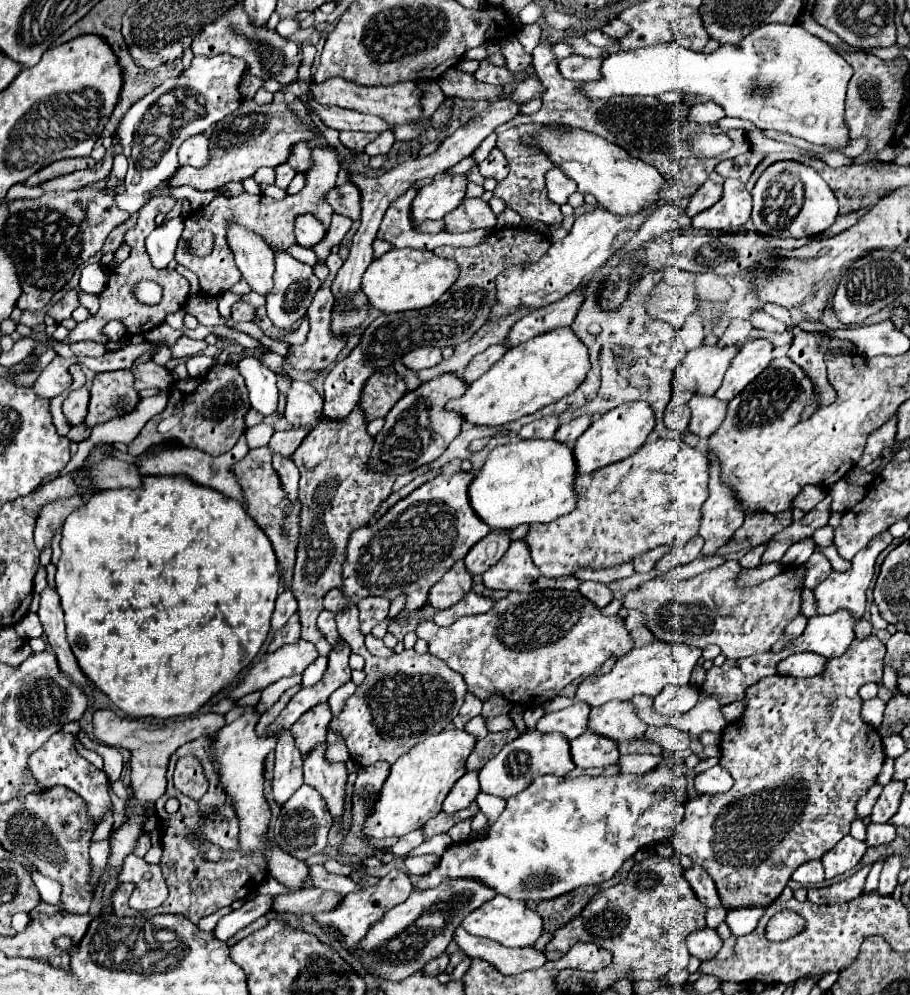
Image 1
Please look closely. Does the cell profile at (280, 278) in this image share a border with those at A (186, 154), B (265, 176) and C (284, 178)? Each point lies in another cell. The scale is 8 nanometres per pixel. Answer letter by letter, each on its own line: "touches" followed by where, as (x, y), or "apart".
A: apart
B: apart
C: apart

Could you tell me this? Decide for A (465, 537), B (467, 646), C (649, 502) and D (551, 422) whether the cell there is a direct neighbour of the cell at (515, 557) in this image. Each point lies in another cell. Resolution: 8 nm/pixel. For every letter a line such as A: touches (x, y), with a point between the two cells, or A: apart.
A: apart
B: touches (542, 590)
C: touches (538, 567)
D: apart

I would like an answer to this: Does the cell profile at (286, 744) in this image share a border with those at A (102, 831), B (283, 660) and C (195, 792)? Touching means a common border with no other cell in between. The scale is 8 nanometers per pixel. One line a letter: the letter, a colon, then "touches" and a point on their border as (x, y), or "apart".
A: apart
B: apart
C: apart

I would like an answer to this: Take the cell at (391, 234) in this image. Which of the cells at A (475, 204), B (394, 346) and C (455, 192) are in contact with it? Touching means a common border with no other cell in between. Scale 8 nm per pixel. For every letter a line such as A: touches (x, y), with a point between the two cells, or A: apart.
A: touches (468, 230)
B: touches (464, 246)
C: touches (410, 206)

